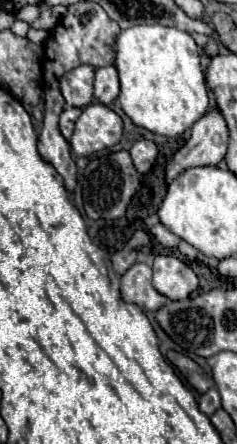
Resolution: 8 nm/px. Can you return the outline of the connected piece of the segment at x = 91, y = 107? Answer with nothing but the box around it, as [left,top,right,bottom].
[70,104,122,156]

